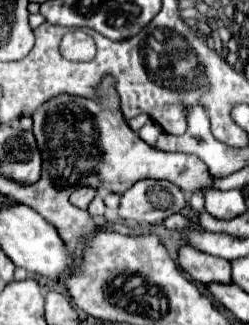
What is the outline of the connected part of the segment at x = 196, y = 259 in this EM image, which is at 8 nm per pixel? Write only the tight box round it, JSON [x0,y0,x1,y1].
[179,246,233,284]

